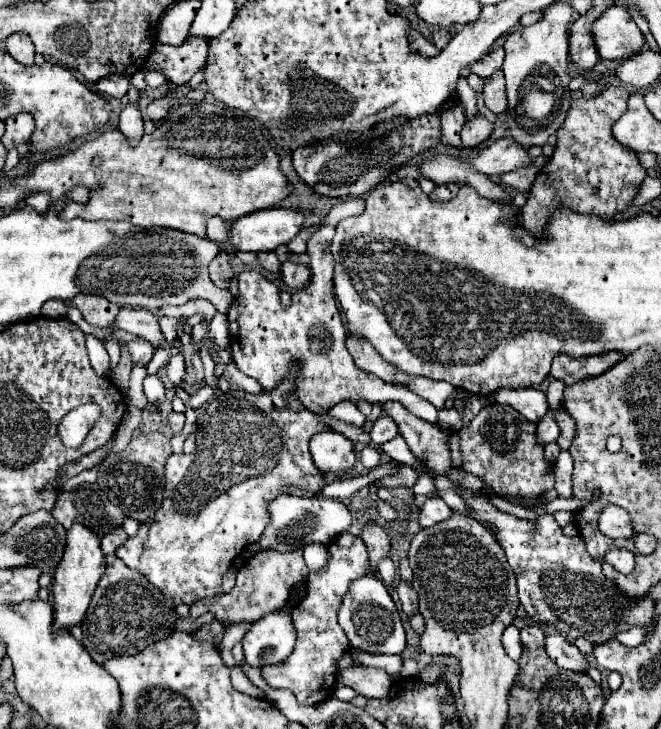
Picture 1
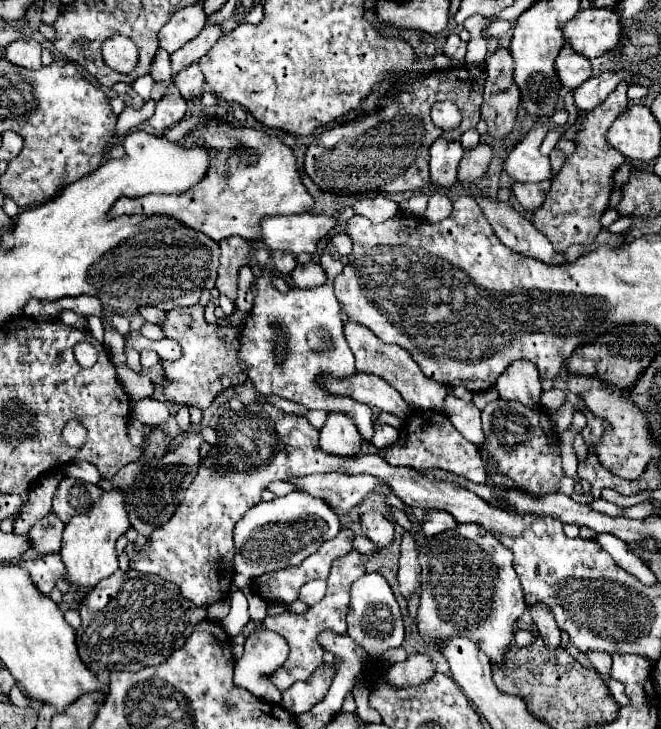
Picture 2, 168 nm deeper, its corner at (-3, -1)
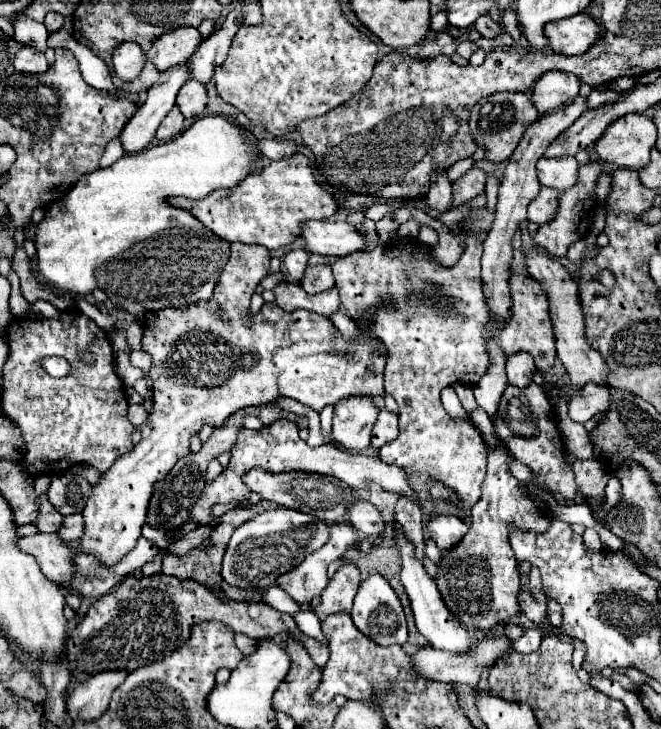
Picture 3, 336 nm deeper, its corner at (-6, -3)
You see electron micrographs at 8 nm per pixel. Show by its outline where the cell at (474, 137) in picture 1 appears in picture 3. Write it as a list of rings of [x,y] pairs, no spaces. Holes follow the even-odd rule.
[[[472,167],[452,185],[452,205],[468,203],[476,195],[484,193],[484,187],[486,187],[486,173],[478,167]]]

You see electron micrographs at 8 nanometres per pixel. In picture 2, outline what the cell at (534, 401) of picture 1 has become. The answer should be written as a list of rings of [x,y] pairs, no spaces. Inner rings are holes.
[[[515,361],[503,377],[495,383],[499,397],[505,401],[519,401],[527,407],[541,405],[541,381],[535,365],[529,361]]]

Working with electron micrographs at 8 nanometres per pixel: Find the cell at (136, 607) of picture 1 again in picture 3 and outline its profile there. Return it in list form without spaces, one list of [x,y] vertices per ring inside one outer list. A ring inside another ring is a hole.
[[[164,573],[152,577],[126,577],[114,591],[100,597],[86,613],[86,617],[76,625],[66,641],[68,651],[68,669],[74,681],[82,683],[88,677],[104,671],[118,669],[122,661],[132,661],[132,671],[146,665],[156,663],[176,651],[186,639],[192,623],[198,621],[222,621],[228,627],[234,627],[236,633],[246,633],[252,639],[274,637],[280,633],[288,633],[296,637],[314,659],[318,667],[324,667],[328,661],[328,647],[320,645],[316,639],[304,635],[294,619],[282,615],[280,611],[268,607],[266,603],[236,603],[236,601],[220,601],[212,595],[204,585],[182,581],[176,577],[168,577]]]

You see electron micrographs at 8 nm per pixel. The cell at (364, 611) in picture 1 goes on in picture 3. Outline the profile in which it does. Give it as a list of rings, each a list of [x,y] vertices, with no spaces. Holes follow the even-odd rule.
[[[370,575],[360,583],[360,589],[356,593],[354,607],[352,607],[350,615],[352,615],[354,625],[366,637],[370,637],[374,643],[380,643],[382,647],[404,645],[408,641],[407,621],[404,619],[402,605],[398,601],[394,589],[390,587],[390,583],[382,575]]]

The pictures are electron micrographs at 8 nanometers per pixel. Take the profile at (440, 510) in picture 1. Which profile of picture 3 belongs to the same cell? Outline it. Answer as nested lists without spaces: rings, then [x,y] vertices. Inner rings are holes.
[[[440,515],[440,517],[434,517],[428,521],[430,537],[436,541],[436,545],[442,551],[456,547],[462,541],[462,537],[466,535],[466,529],[468,529],[468,523],[464,523],[462,519],[448,517],[448,515]]]

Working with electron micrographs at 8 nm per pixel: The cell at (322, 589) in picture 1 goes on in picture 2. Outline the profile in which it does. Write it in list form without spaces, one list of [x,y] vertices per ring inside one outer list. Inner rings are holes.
[[[353,549],[351,553],[339,557],[333,563],[331,573],[327,577],[327,593],[317,605],[309,607],[305,613],[299,613],[299,615],[297,613],[281,613],[281,615],[273,615],[273,617],[263,619],[263,627],[283,635],[290,647],[289,658],[282,667],[279,667],[271,675],[271,683],[279,691],[289,689],[295,681],[307,681],[319,669],[319,665],[323,665],[325,649],[319,643],[321,631],[333,631],[337,635],[345,635],[345,615],[349,609],[349,589],[351,589],[353,581],[359,579],[361,575],[365,575],[365,561],[363,561],[363,555],[357,549]]]

